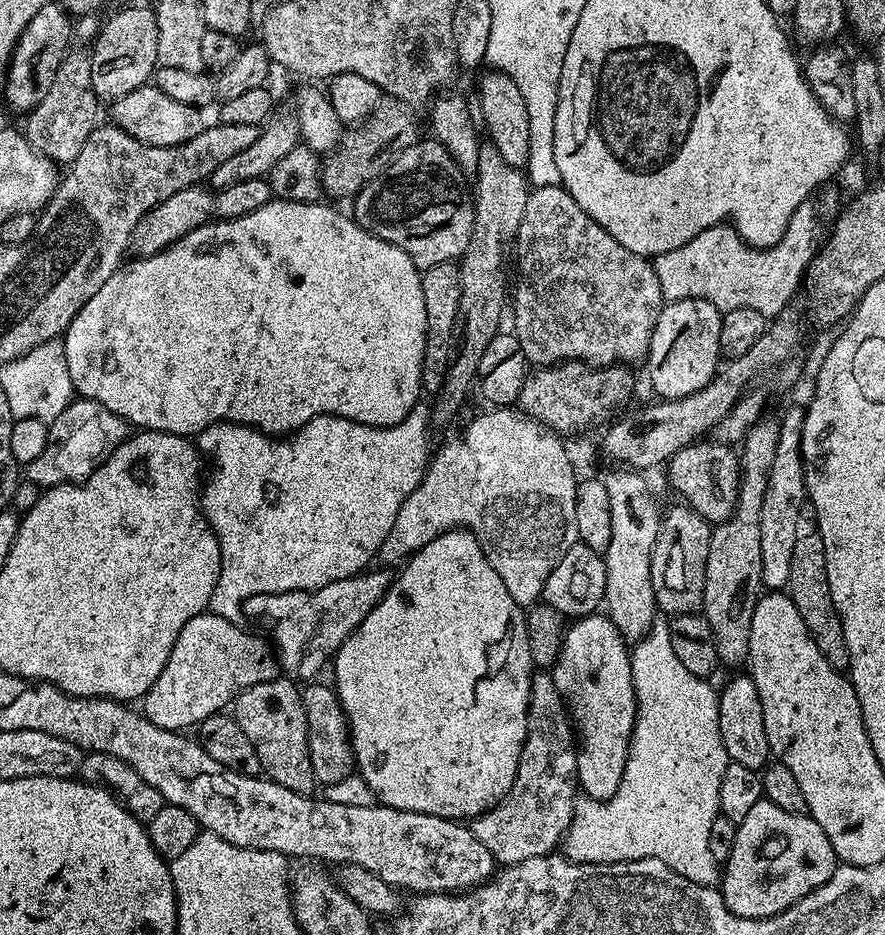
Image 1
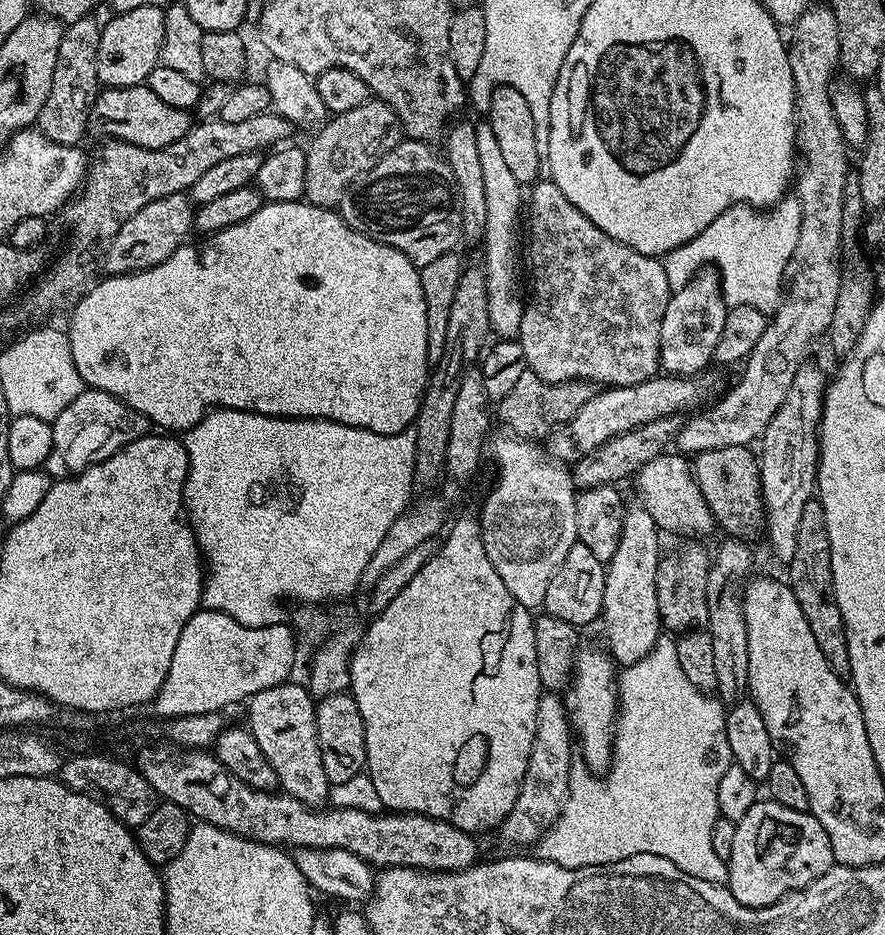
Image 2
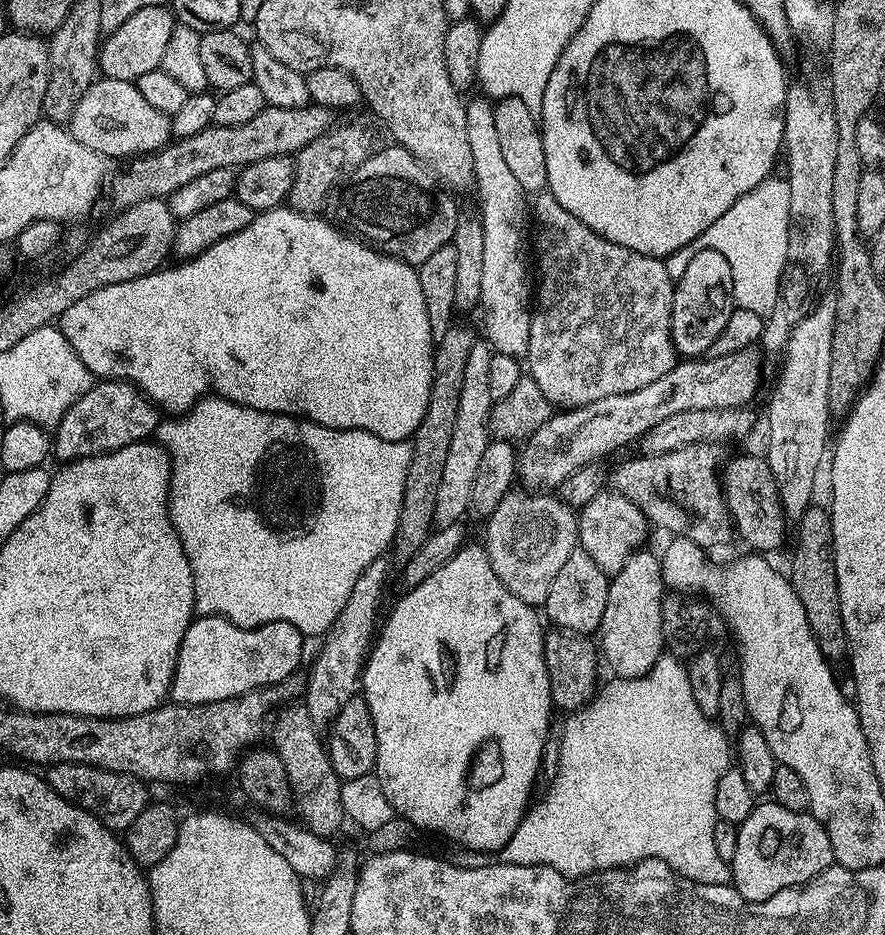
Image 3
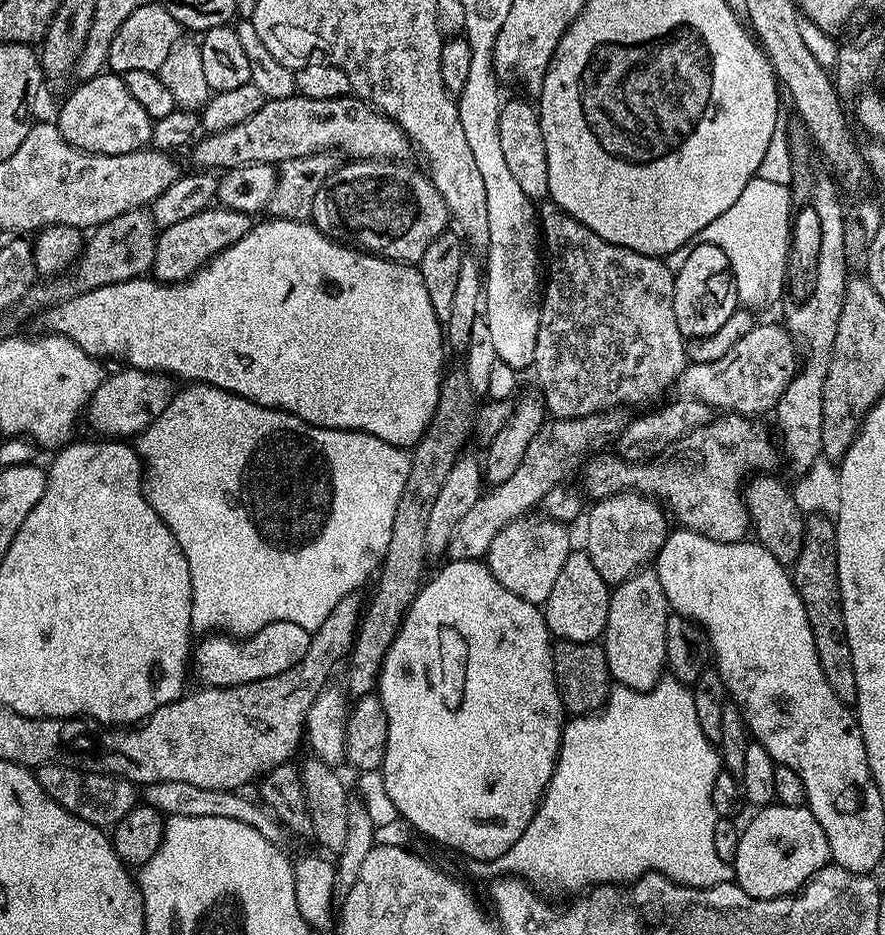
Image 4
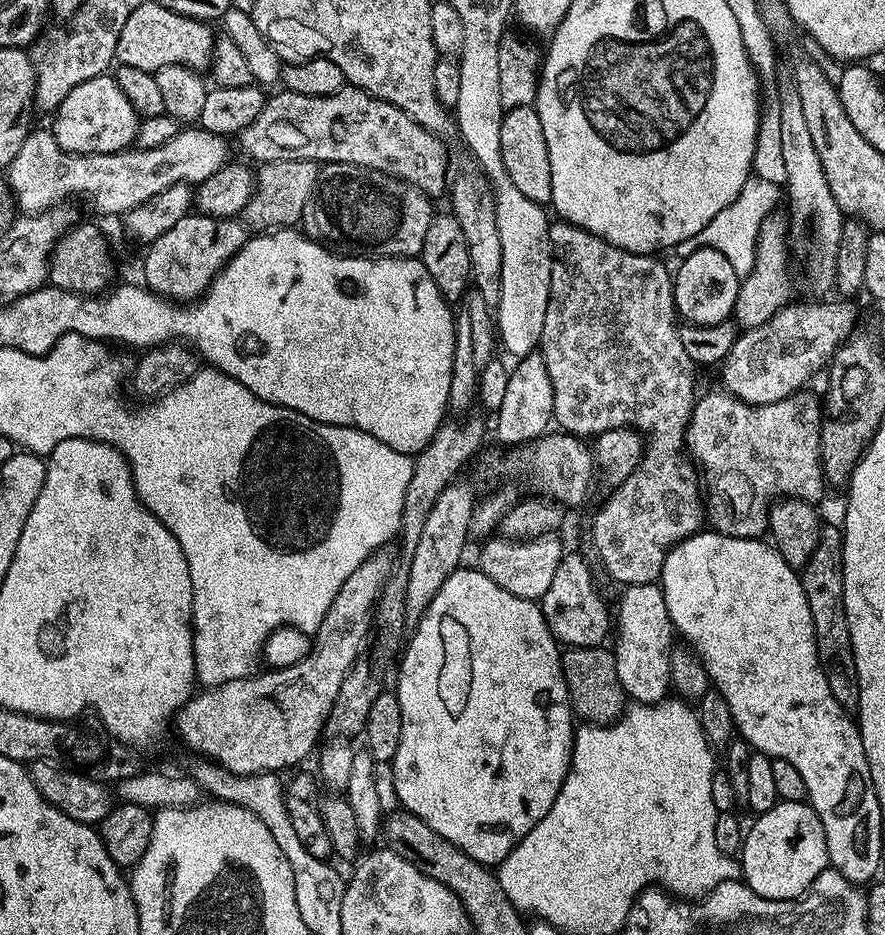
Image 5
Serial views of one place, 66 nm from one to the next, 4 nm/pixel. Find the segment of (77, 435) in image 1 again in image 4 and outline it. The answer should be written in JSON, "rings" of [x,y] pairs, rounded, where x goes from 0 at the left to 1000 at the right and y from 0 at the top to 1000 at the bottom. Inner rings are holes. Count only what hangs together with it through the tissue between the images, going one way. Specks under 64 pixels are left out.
{"rings":[[[144,391],[137,398],[119,401],[116,409],[104,424],[97,437],[97,449],[113,468],[154,468],[177,449],[190,436],[192,418],[191,403],[175,398],[163,398],[159,394]]]}

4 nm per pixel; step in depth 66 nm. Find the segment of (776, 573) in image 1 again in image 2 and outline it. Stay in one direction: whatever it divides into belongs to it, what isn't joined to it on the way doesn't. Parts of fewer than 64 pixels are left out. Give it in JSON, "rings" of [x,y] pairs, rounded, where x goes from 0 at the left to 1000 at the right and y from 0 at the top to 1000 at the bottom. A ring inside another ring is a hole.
{"rings":[[[918,387],[910,388],[902,400],[897,400],[897,409],[894,410],[888,426],[884,426],[884,434],[879,434],[875,447],[870,447],[870,456],[866,456],[856,479],[866,579],[882,601],[897,597],[906,545],[911,542],[911,537],[923,529],[922,499],[927,496],[925,460],[932,418],[933,401],[930,396],[921,394]]]}

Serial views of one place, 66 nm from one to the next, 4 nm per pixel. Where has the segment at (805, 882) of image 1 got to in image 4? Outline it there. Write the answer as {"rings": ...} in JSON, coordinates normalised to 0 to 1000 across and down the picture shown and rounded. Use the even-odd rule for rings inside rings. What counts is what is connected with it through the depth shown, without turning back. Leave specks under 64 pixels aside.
{"rings":[[[871,859],[860,863],[859,868],[845,882],[840,882],[834,913],[829,925],[829,941],[838,953],[847,956],[853,963],[873,963],[880,958],[893,958],[904,953],[922,934],[936,927],[938,912],[933,892],[924,883],[924,875],[912,864],[894,864],[887,860]]]}

